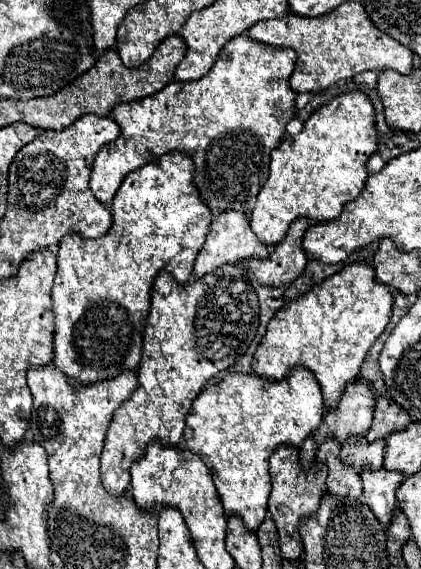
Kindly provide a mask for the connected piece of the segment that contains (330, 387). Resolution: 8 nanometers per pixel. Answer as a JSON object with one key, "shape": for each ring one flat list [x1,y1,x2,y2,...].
{"shape":[[362,263,346,265,340,273,324,279,322,283,314,285,306,295,292,301,288,307,280,309,276,317,270,321,268,331,258,345,254,359,252,359,252,373,268,379,268,381,282,381,286,379,292,369,306,367,314,373,316,381,322,389,322,399,326,409,334,409,340,401,340,395,348,383,358,381,362,363,374,345,374,341,382,335,392,315,392,295,386,285,380,285,374,281,374,269]]}

